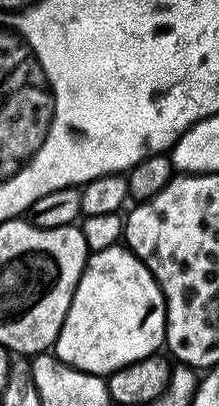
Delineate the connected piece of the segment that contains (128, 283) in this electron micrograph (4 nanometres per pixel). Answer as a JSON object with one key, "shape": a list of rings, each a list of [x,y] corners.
{"shape":[[[115,244],[91,253],[82,270],[82,278],[78,278],[66,318],[56,335],[55,356],[71,368],[107,378],[114,370],[130,366],[130,362],[157,355],[165,347],[165,338],[166,302],[154,274],[150,274],[146,265],[127,246]]]}

